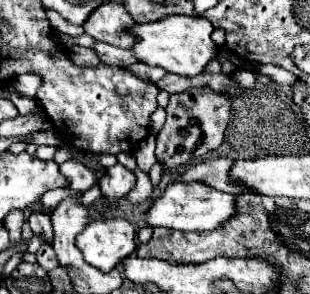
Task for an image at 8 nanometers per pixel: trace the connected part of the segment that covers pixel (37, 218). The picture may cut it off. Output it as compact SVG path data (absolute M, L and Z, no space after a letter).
M32 212L28 216L28 224L30 224L30 228L32 228L34 234L40 234L40 236L52 240L52 224L50 224L50 216L48 214Z

